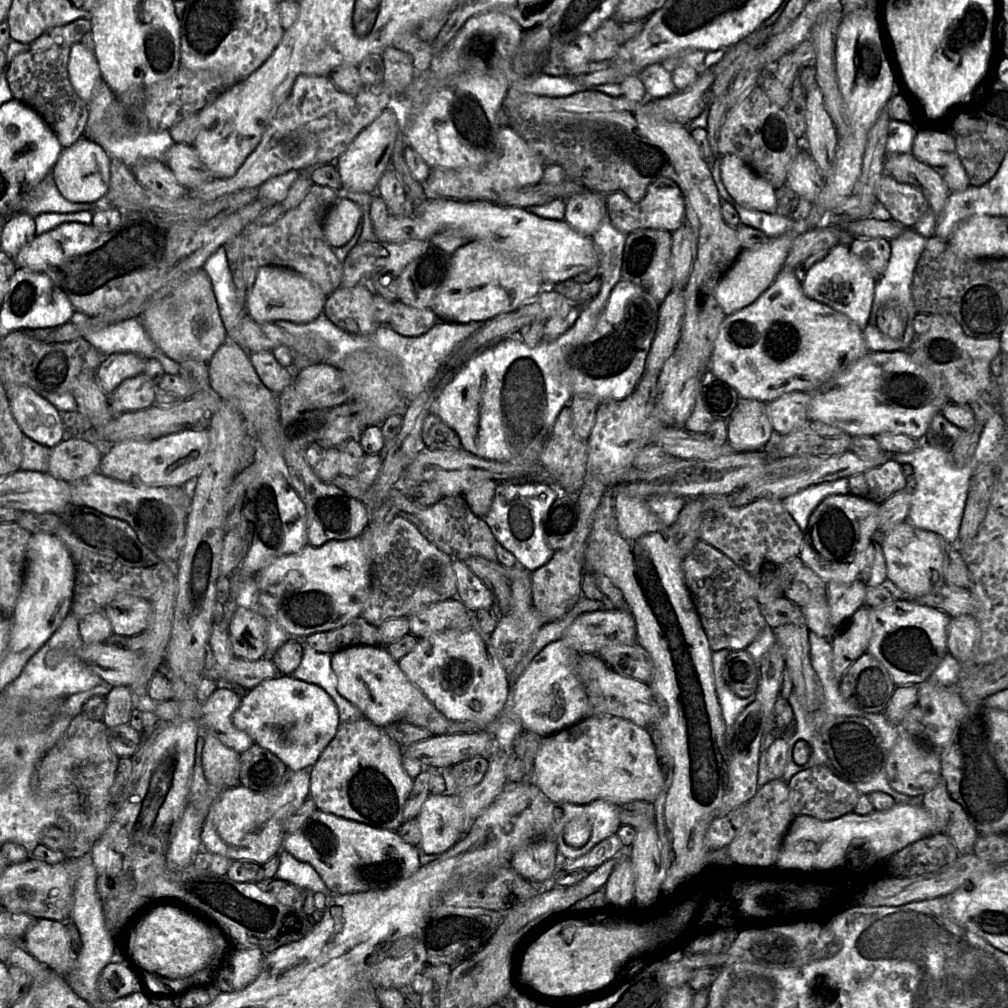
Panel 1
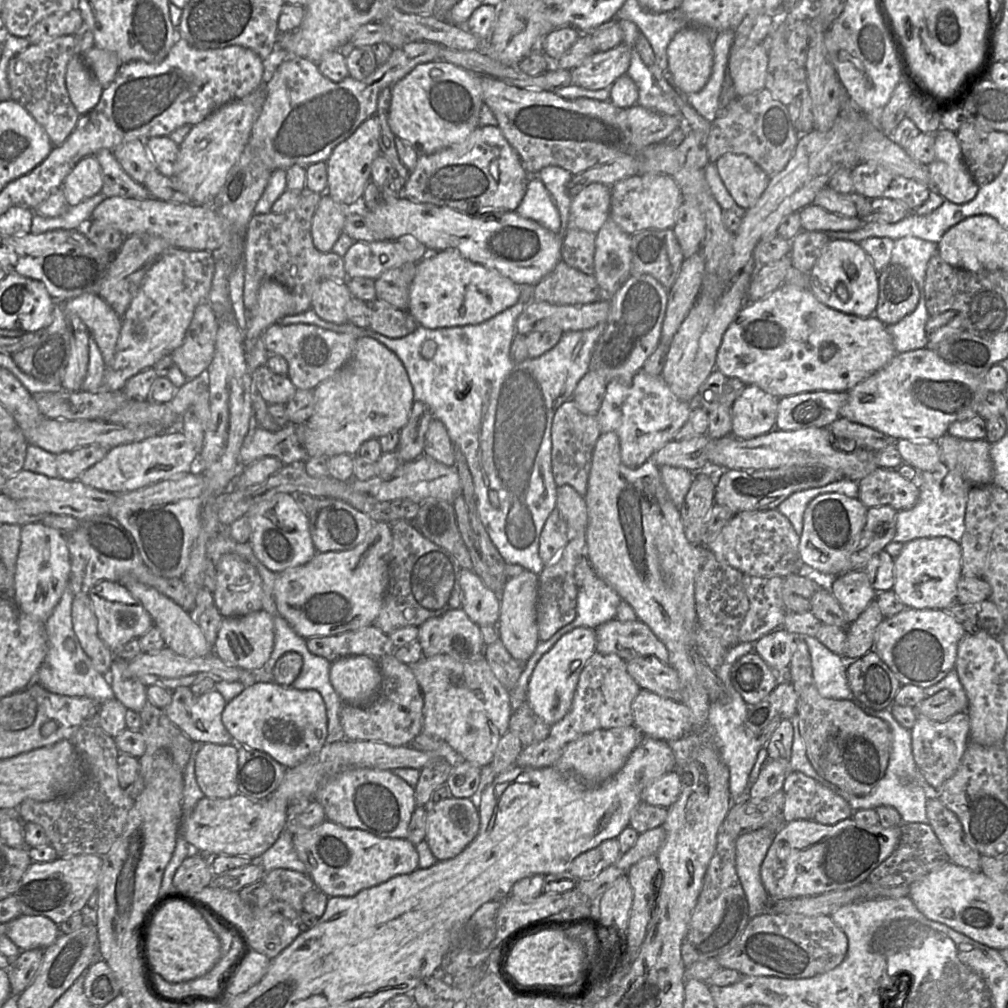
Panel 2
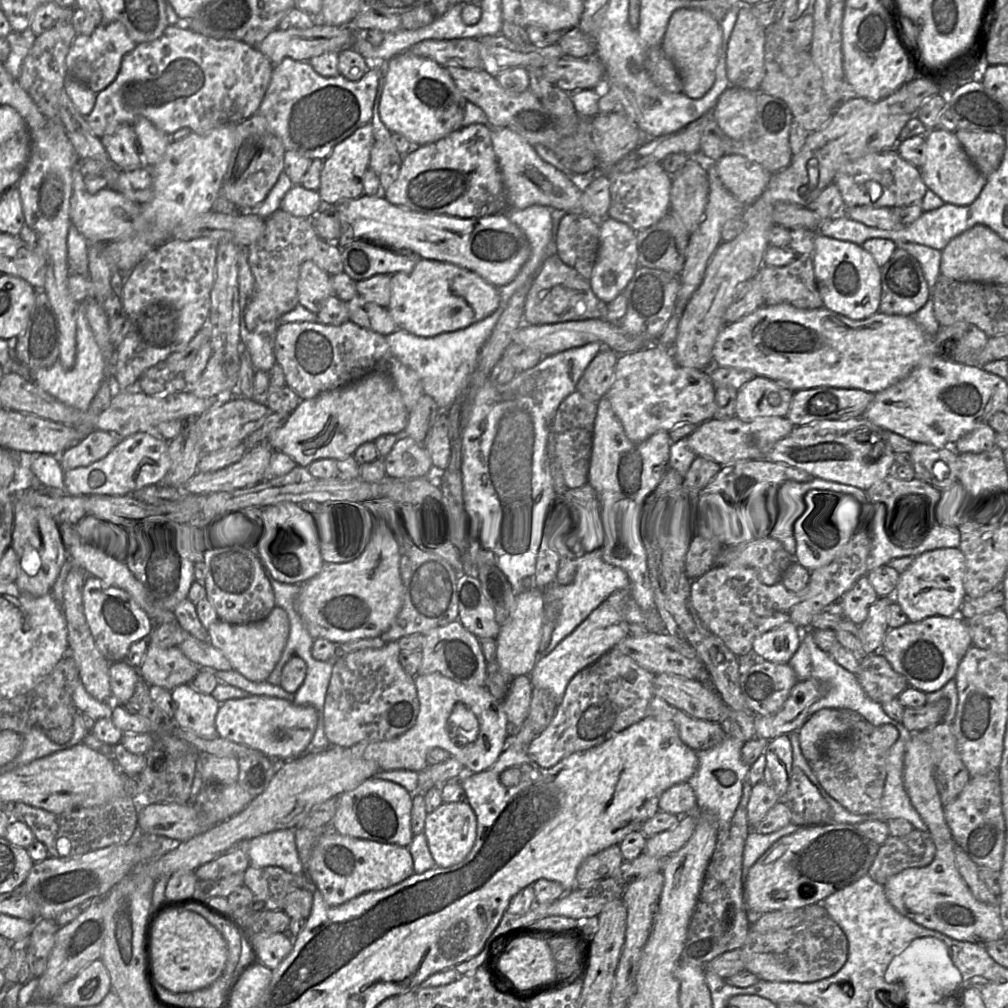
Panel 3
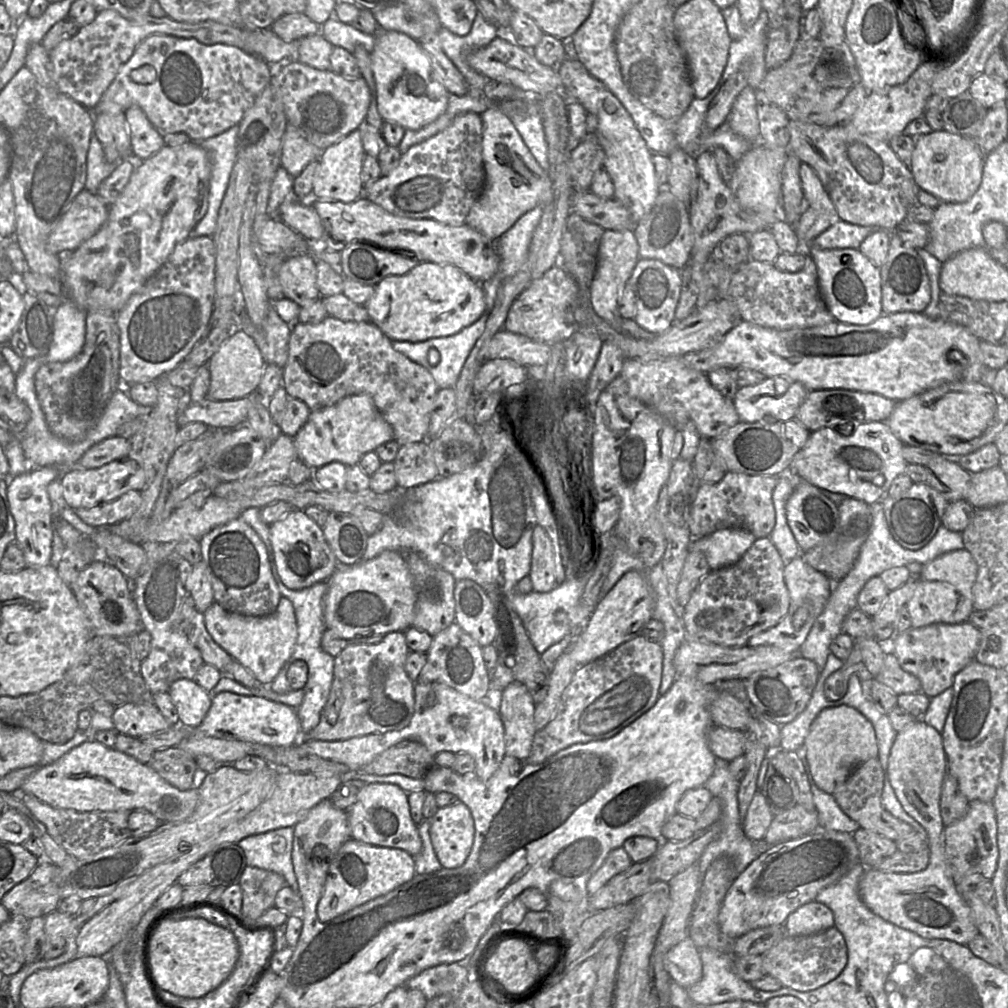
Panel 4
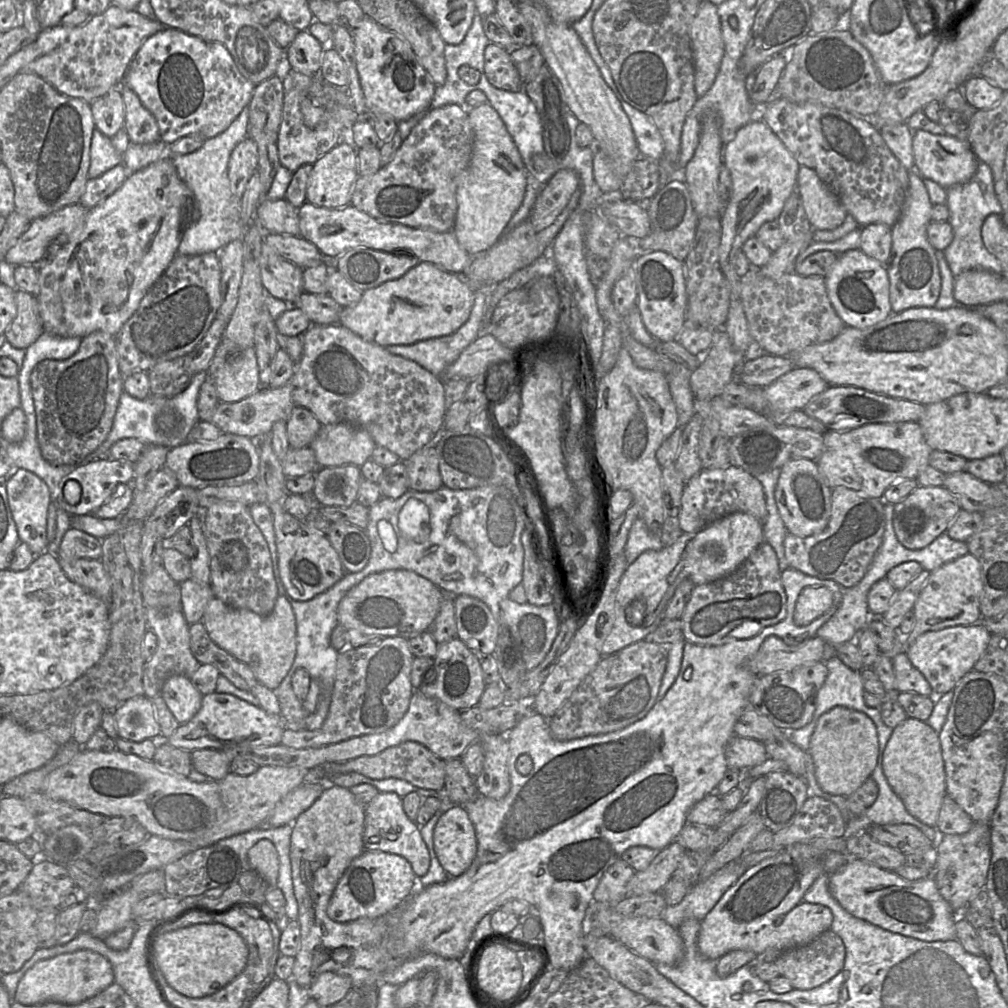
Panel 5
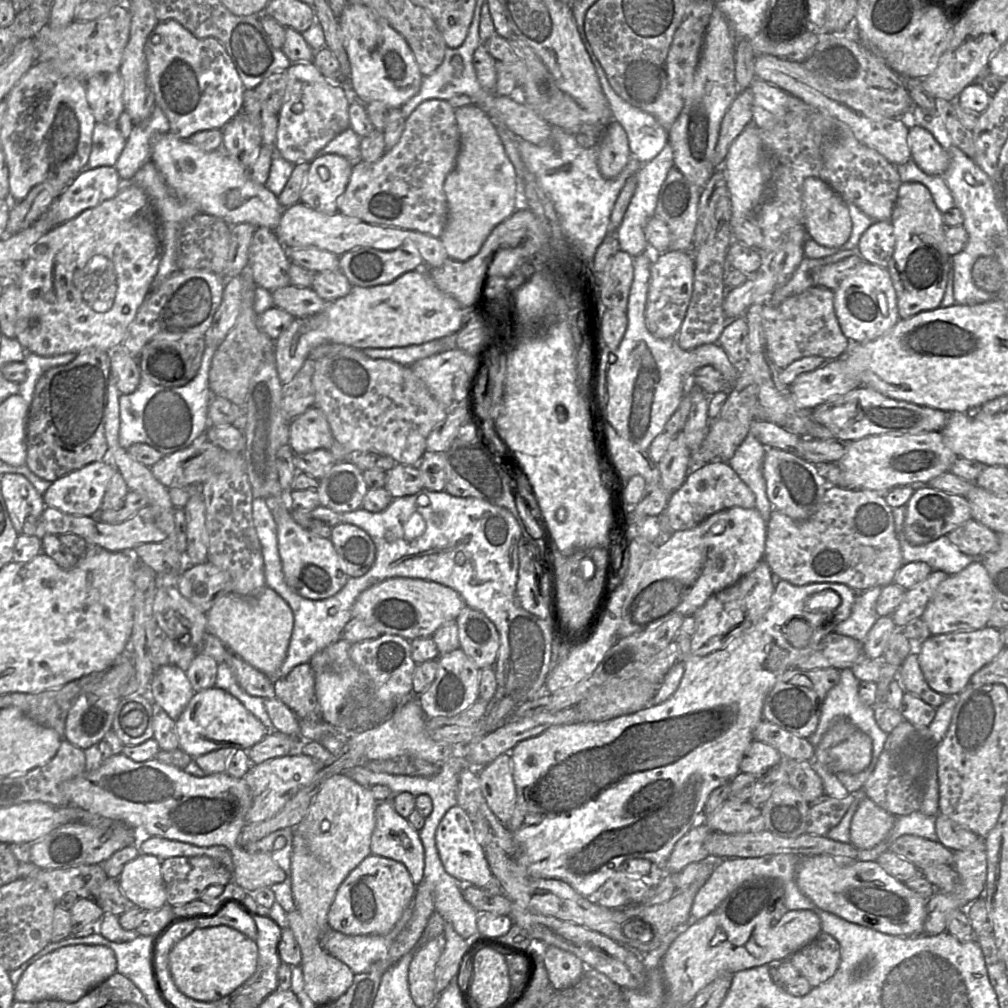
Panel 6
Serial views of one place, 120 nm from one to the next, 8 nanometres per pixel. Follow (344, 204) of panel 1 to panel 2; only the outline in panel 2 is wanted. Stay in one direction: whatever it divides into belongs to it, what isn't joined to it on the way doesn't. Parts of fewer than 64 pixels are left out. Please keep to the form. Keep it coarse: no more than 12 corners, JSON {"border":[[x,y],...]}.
{"border":[[322,194],[311,234],[330,252],[343,233],[348,209]]}

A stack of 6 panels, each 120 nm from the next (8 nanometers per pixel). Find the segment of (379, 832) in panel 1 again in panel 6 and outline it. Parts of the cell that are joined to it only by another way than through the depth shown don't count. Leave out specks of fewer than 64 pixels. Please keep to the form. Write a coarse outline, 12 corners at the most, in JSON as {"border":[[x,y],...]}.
{"border":[[371,854],[328,912],[346,935],[387,935],[413,905],[403,863]]}

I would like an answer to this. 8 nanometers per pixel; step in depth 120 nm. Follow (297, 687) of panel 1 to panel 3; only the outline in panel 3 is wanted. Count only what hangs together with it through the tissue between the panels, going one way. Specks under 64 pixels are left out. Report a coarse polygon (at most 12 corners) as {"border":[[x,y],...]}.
{"border":[[265,695],[229,699],[218,737],[288,761],[311,748],[317,711]]}

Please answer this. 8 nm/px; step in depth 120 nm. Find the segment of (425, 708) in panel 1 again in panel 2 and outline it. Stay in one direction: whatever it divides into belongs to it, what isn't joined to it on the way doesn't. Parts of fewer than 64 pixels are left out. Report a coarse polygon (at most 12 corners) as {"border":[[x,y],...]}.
{"border":[[375,658],[331,662],[330,682],[344,704],[369,704],[381,674]]}

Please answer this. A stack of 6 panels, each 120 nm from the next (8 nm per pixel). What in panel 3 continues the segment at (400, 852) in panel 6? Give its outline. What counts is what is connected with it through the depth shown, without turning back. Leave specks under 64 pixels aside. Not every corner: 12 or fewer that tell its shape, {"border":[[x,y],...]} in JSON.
{"border":[[370,777],[340,795],[330,827],[409,847],[412,795]]}

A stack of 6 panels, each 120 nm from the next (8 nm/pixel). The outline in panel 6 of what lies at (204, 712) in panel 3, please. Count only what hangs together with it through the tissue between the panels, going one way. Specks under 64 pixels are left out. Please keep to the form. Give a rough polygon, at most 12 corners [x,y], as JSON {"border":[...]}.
{"border":[[158,667],[150,699],[176,721],[195,694],[184,671]]}

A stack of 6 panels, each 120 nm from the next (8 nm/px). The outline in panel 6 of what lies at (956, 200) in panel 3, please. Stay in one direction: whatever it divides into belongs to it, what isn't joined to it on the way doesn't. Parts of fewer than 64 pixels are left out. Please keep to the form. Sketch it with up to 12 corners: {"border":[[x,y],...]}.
{"border":[[909,124],[912,160],[924,172],[943,176],[950,165],[924,127]]}

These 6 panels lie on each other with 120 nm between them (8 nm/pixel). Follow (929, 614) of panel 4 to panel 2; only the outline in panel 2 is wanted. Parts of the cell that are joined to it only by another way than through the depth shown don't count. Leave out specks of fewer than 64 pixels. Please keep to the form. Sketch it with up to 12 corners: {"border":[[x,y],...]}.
{"border":[[917,538],[894,559],[907,608],[944,610],[962,577],[960,544]]}

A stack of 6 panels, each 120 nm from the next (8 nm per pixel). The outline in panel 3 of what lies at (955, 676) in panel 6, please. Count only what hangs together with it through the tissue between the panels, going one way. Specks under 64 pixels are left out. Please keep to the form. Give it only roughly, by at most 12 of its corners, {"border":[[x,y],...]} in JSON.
{"border":[[936,615],[889,628],[880,651],[908,686],[954,678],[972,638]]}

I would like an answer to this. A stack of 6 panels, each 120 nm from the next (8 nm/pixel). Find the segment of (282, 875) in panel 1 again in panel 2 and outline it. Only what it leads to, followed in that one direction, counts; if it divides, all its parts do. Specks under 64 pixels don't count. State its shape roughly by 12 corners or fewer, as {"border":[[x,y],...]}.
{"border":[[281,832],[258,862],[265,872],[281,868],[308,874],[293,835]]}

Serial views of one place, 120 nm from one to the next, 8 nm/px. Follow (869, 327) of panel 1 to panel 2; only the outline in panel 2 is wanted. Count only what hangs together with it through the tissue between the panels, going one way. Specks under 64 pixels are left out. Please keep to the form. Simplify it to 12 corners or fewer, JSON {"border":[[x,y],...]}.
{"border":[[924,293],[910,314],[886,325],[897,353],[926,348]]}

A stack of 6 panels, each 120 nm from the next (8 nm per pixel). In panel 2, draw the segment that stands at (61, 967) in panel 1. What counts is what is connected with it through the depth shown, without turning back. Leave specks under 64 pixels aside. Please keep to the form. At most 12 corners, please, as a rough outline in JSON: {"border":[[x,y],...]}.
{"border":[[20,915],[6,935],[21,951],[44,950],[61,934],[42,915]]}

